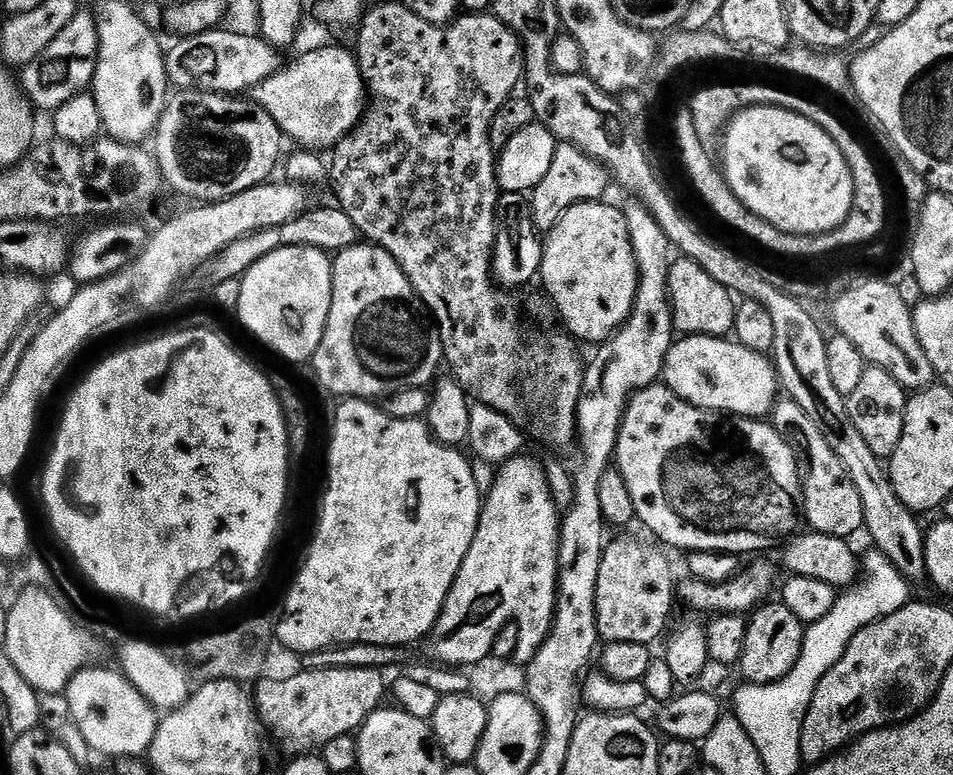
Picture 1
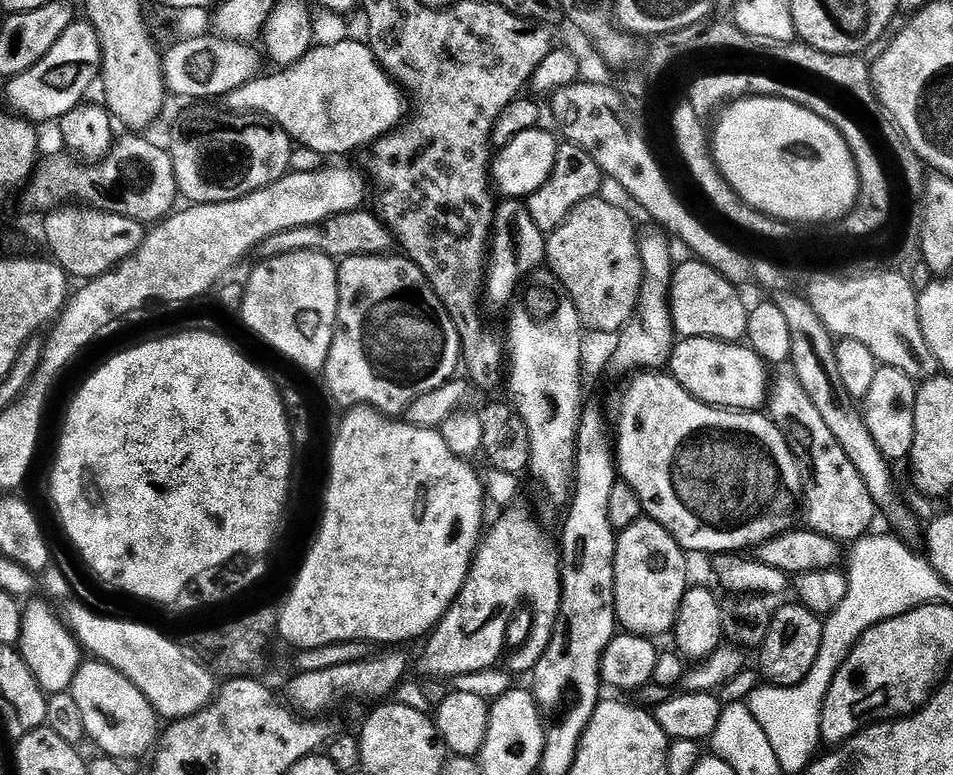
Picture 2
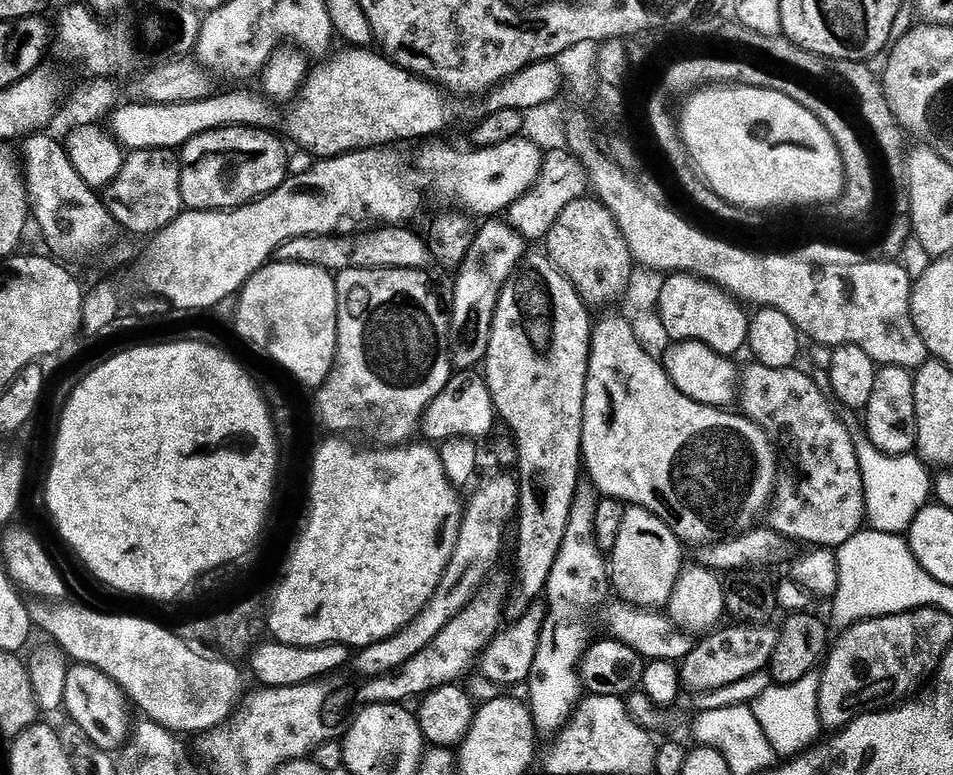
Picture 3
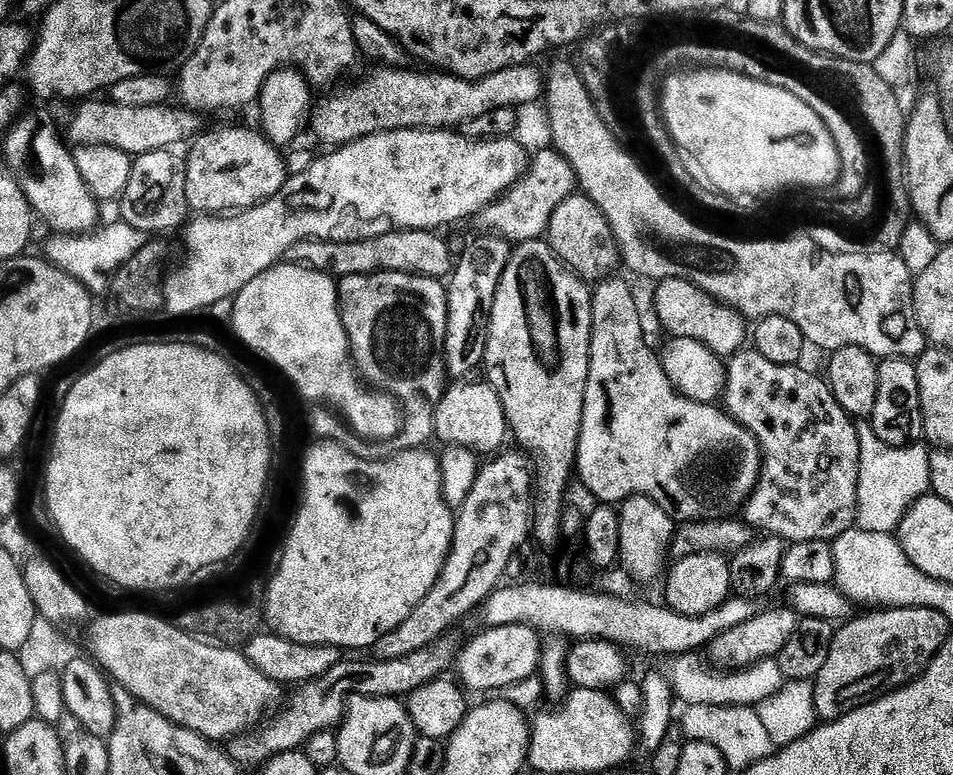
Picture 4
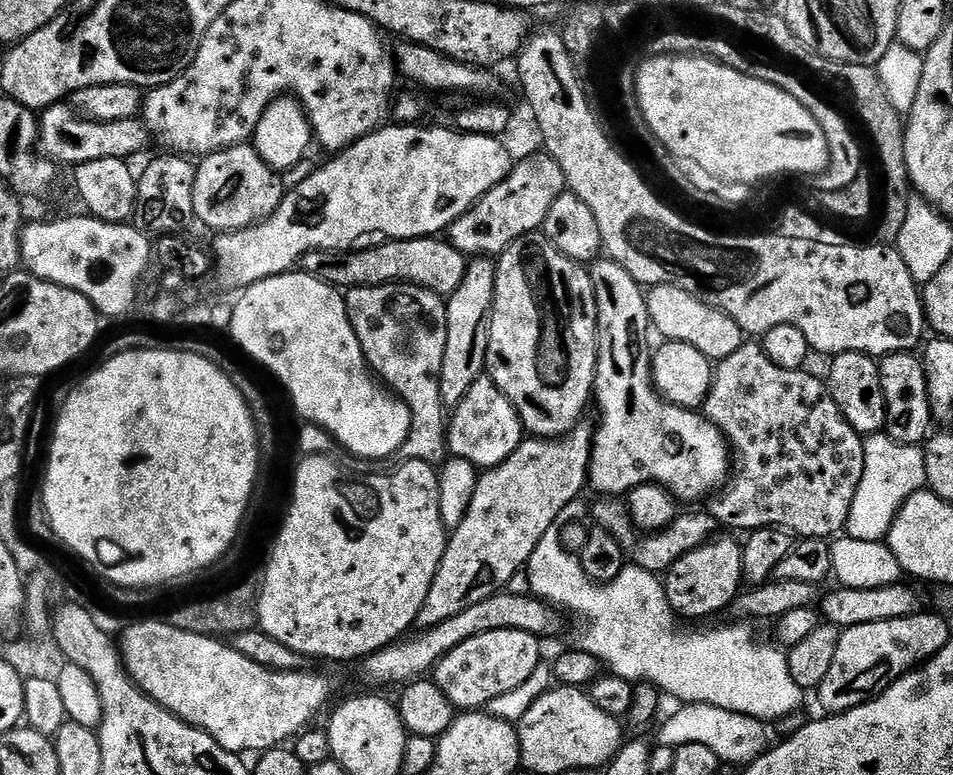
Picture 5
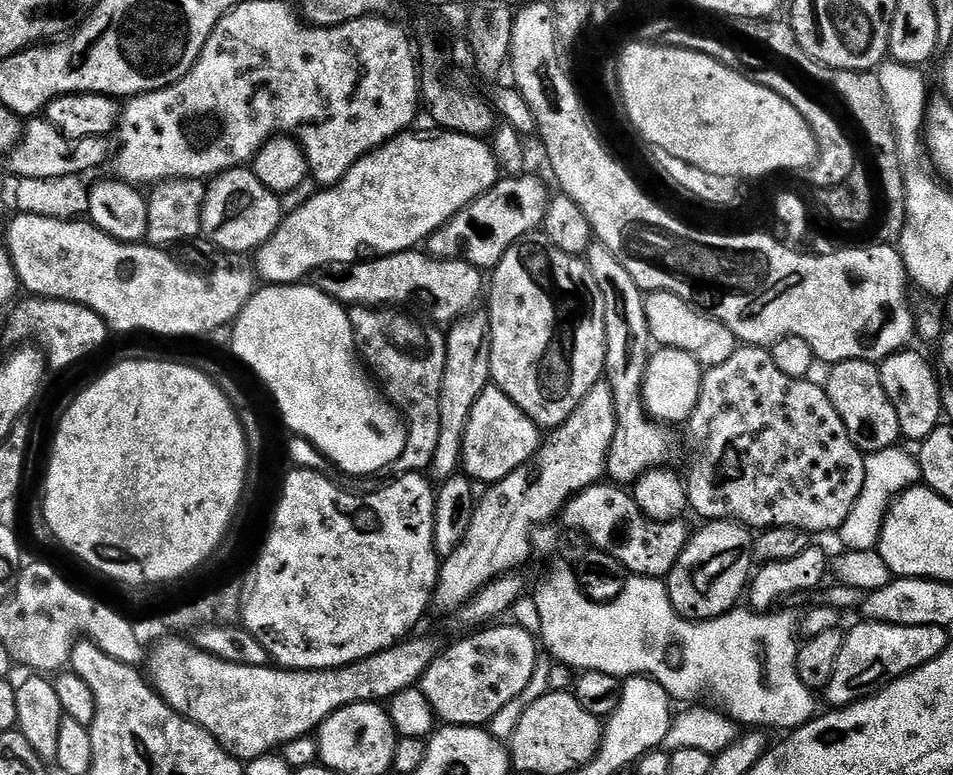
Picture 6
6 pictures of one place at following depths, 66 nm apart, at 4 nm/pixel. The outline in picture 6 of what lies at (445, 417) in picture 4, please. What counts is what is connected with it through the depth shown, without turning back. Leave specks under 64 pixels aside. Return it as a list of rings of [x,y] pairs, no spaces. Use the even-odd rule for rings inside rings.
[[[489,384],[473,404],[465,426],[461,457],[463,473],[476,482],[480,480],[485,484],[496,483],[532,459],[541,443],[542,432],[539,425],[504,391]]]

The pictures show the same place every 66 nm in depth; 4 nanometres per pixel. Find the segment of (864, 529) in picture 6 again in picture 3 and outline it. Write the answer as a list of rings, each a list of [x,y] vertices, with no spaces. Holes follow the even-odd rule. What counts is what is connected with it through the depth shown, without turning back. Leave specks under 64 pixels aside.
[[[842,406],[838,415],[846,426],[855,444],[859,468],[862,470],[864,488],[865,515],[871,529],[877,532],[903,535],[907,533],[914,518],[927,507],[932,496],[934,484],[929,469],[919,455],[908,453],[902,456],[890,456],[878,450],[868,438],[868,434],[859,420],[859,411]]]

